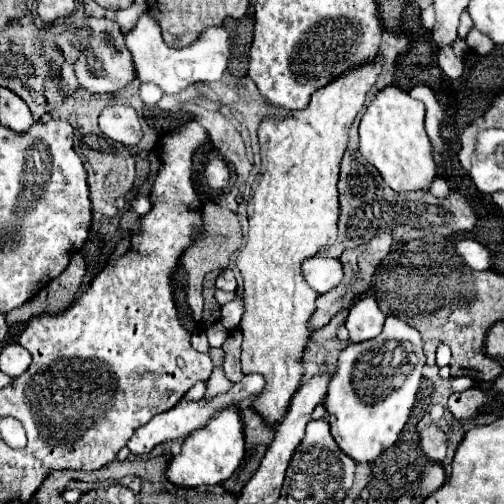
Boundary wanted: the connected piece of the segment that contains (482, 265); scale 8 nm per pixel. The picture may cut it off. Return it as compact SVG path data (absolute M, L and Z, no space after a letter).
M460 240L456 242L456 250L464 258L464 262L468 262L468 266L474 270L488 270L492 266L490 250L476 240Z

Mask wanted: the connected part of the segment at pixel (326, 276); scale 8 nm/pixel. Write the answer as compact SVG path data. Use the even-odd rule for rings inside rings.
M314 256L312 260L306 260L302 264L302 274L306 282L318 292L324 294L332 288L336 288L342 282L342 262L338 258L320 258Z

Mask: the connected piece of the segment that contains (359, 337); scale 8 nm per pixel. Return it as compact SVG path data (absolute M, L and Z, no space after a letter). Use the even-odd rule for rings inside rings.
M372 296L358 300L346 318L346 328L350 334L350 342L366 342L376 338L384 326L384 312L378 308Z

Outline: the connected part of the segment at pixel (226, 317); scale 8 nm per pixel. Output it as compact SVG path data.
M236 296L232 302L228 302L226 306L222 306L222 316L220 316L220 322L224 324L224 328L226 328L226 330L234 330L234 328L240 324L242 310L244 310L242 296Z

